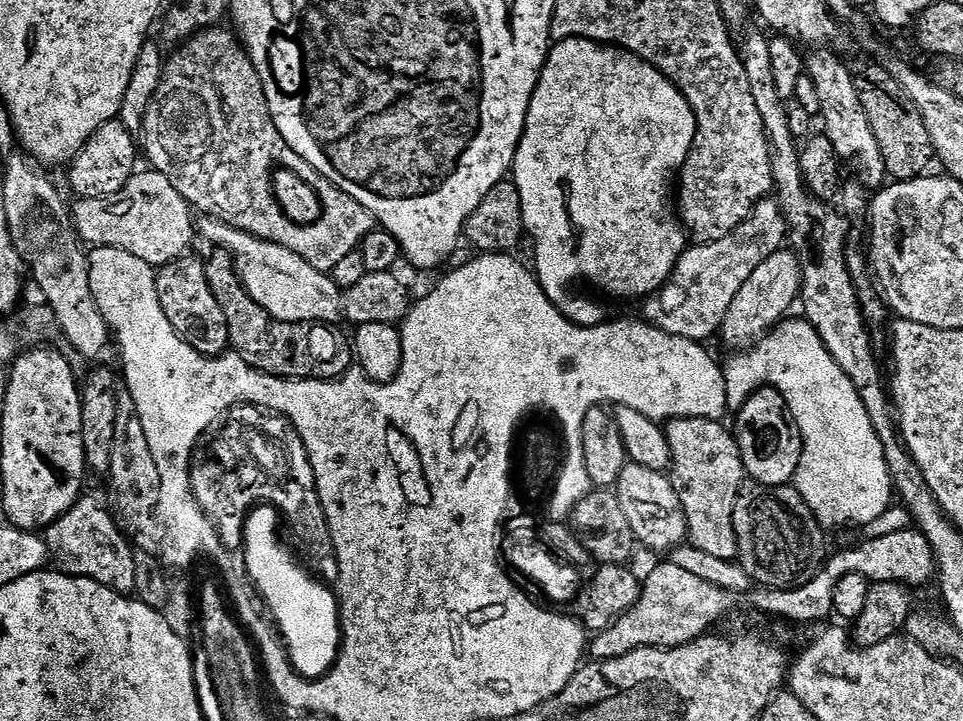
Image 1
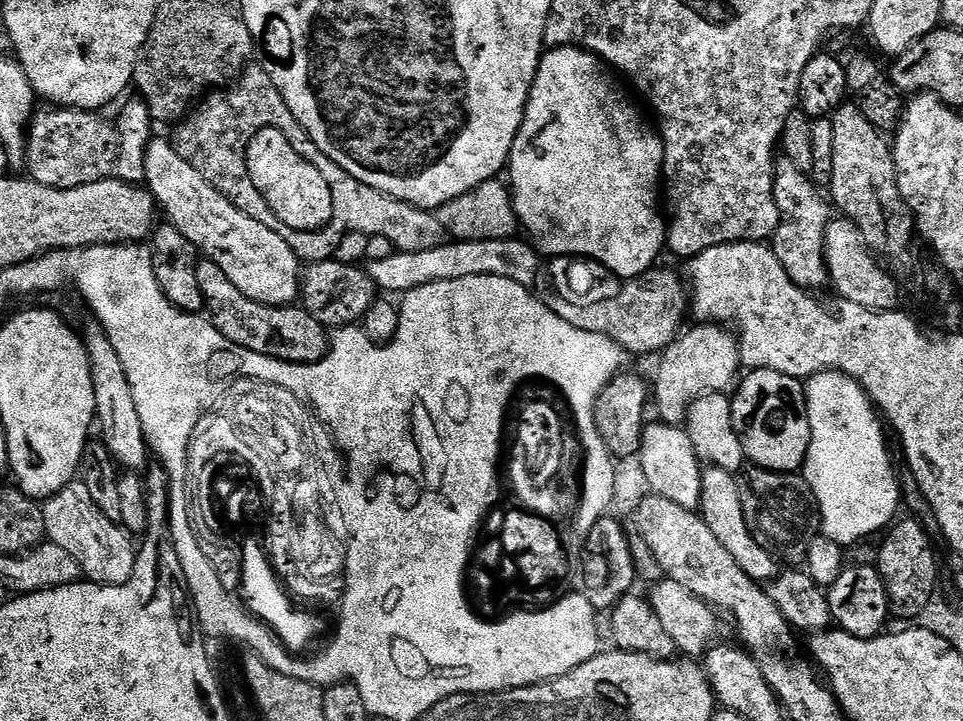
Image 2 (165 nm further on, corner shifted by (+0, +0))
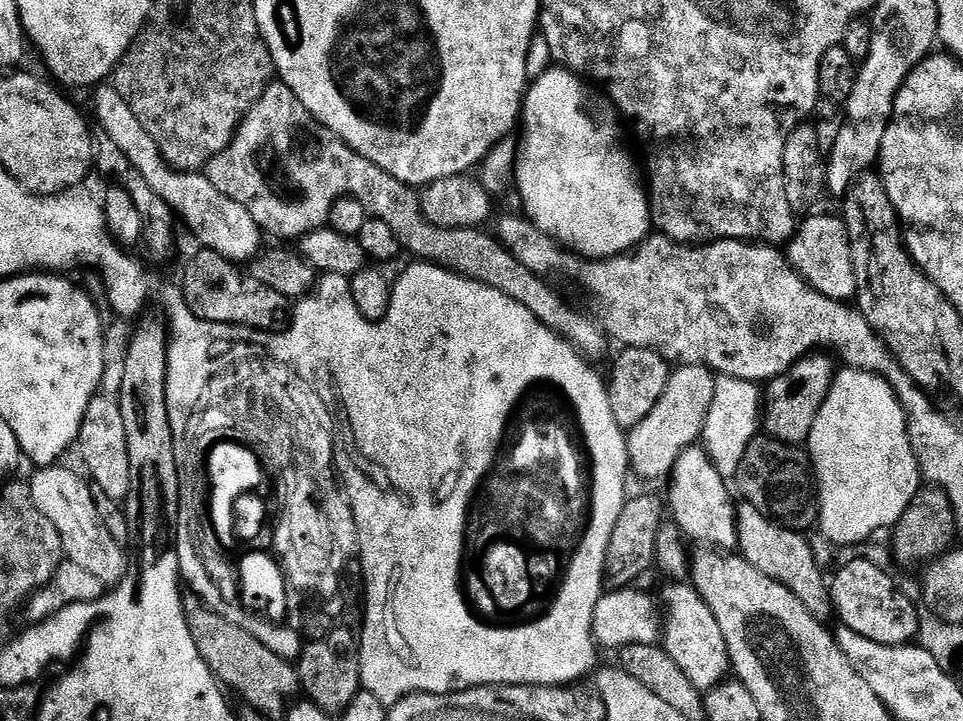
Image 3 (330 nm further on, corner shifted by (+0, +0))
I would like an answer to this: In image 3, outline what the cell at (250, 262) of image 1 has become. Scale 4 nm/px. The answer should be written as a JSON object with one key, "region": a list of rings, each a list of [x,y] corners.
{"region":[[[100,86],[95,89],[96,92],[96,120],[104,127],[103,135],[114,141],[118,148],[125,154],[131,167],[146,180],[150,189],[154,190],[160,198],[164,199],[172,211],[182,221],[188,223],[188,228],[201,240],[205,249],[217,252],[225,256],[227,260],[233,262],[251,261],[260,255],[262,245],[260,245],[260,236],[262,230],[254,222],[254,218],[246,210],[246,206],[242,206],[238,202],[234,202],[230,198],[226,198],[226,194],[222,194],[214,186],[214,182],[208,180],[207,175],[200,172],[177,172],[171,167],[164,158],[164,153],[160,150],[160,145],[156,143],[156,139],[149,134],[144,128],[144,123],[140,121],[134,114],[134,110],[130,110],[128,103],[118,94],[118,90],[114,86]]]}

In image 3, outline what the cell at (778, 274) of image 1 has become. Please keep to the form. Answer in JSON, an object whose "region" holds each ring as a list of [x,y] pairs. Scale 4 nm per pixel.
{"region":[[[701,364],[679,365],[669,375],[666,390],[662,398],[658,398],[658,406],[654,406],[654,410],[627,433],[626,459],[635,475],[637,472],[644,480],[671,477],[672,467],[680,455],[704,435],[704,423],[710,414],[710,406],[716,401],[716,382],[712,369],[703,368]]]}

